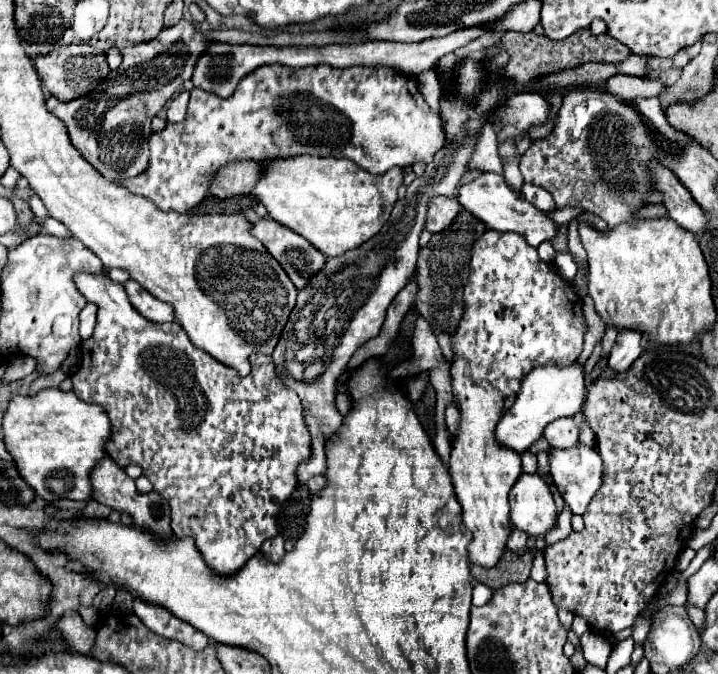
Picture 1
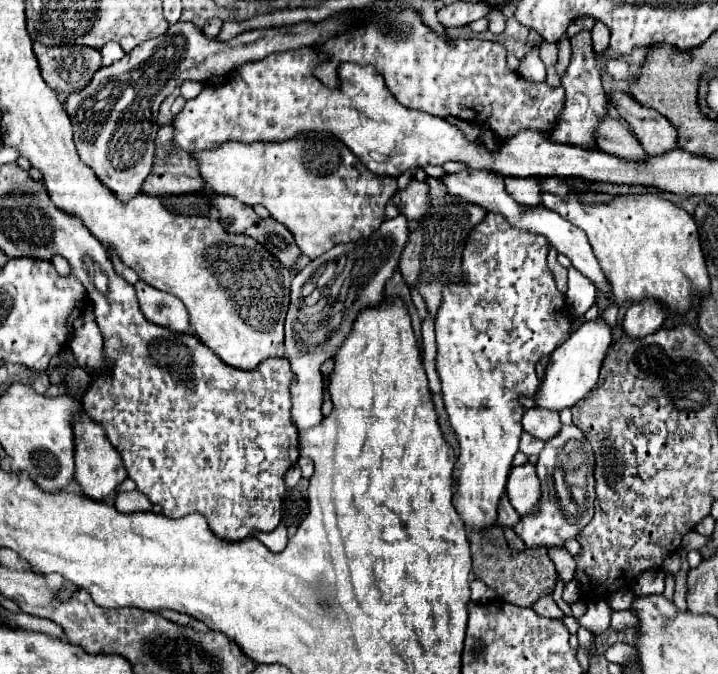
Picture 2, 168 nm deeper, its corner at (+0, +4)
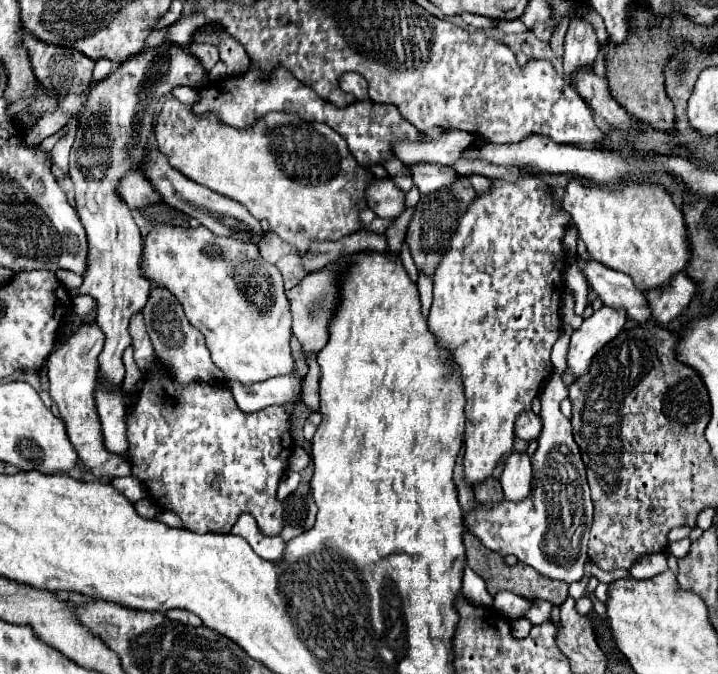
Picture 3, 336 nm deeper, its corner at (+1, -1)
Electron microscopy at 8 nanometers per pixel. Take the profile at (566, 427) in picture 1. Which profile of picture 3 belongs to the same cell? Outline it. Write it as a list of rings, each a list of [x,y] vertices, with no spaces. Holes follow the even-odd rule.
[[[525,411],[515,421],[515,435],[523,441],[537,439],[541,433],[541,417],[537,417],[533,411]]]

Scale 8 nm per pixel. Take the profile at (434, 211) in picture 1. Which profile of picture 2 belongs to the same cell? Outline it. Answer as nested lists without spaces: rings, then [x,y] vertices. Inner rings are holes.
[[[412,180],[408,188],[400,190],[396,196],[394,196],[394,202],[398,204],[400,212],[404,216],[408,216],[408,220],[420,220],[428,208],[430,208],[430,188],[426,182],[418,182],[418,180]]]

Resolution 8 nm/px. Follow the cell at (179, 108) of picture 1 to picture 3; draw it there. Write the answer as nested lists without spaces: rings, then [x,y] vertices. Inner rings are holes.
[[[175,97],[167,99],[161,113],[155,119],[153,133],[159,151],[169,159],[169,163],[181,171],[191,181],[225,195],[249,209],[255,219],[267,219],[273,233],[283,241],[299,249],[299,255],[307,255],[313,239],[337,241],[345,235],[359,231],[359,213],[367,207],[365,189],[375,179],[367,169],[357,165],[355,157],[349,153],[347,143],[325,123],[305,121],[293,113],[267,113],[253,127],[235,129],[225,125],[215,113],[193,113]]]

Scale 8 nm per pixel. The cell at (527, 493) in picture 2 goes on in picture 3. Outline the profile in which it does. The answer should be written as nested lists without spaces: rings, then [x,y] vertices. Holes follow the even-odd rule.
[[[511,453],[505,459],[505,467],[501,473],[501,485],[505,499],[509,501],[521,501],[531,491],[531,461],[529,455],[523,453]]]

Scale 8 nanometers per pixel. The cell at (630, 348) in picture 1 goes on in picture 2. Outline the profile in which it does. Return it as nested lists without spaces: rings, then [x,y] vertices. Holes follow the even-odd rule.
[[[642,300],[626,310],[626,316],[622,320],[622,330],[630,338],[650,336],[660,330],[664,318],[666,318],[666,312],[658,302]]]

